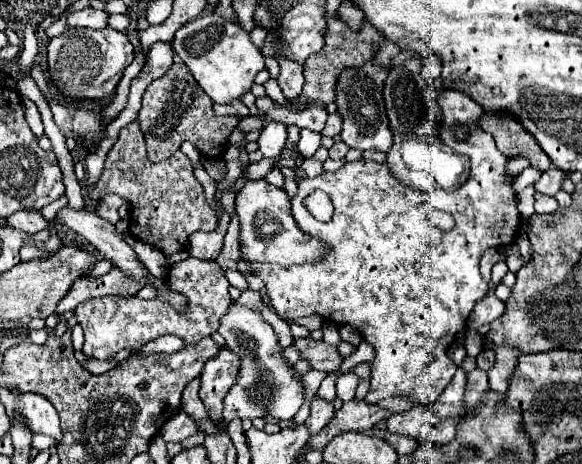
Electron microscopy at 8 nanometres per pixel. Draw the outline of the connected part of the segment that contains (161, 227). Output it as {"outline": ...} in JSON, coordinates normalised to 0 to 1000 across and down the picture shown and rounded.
{"outline":[[[235,259],[208,280],[201,306],[180,341],[180,362],[170,388],[163,397],[149,397],[146,405],[156,431],[170,431],[180,418],[204,418],[215,435],[222,435],[222,504],[284,552],[318,539],[332,500],[366,500],[373,491],[373,466],[349,422],[349,401],[332,384],[328,345],[304,323],[284,349],[256,353],[249,297]]]}

